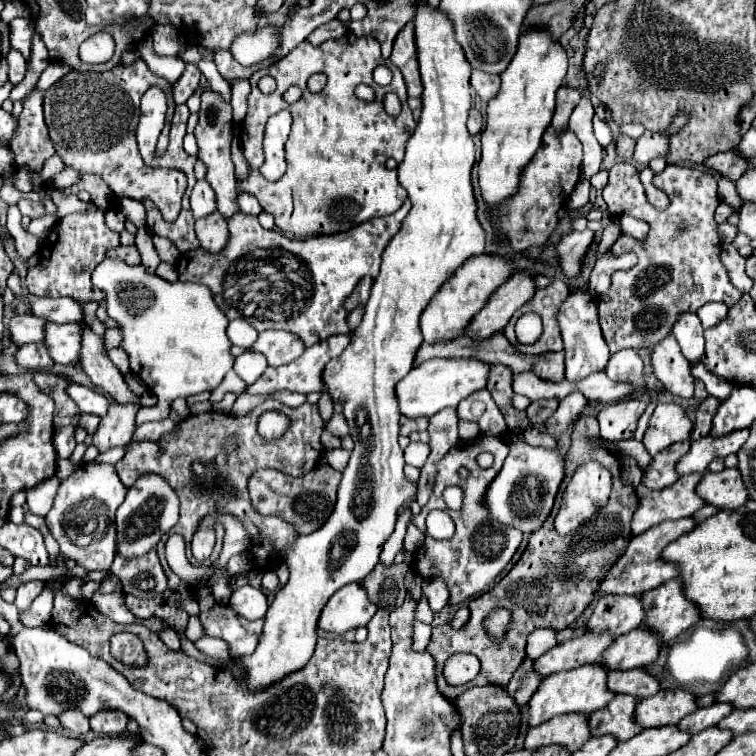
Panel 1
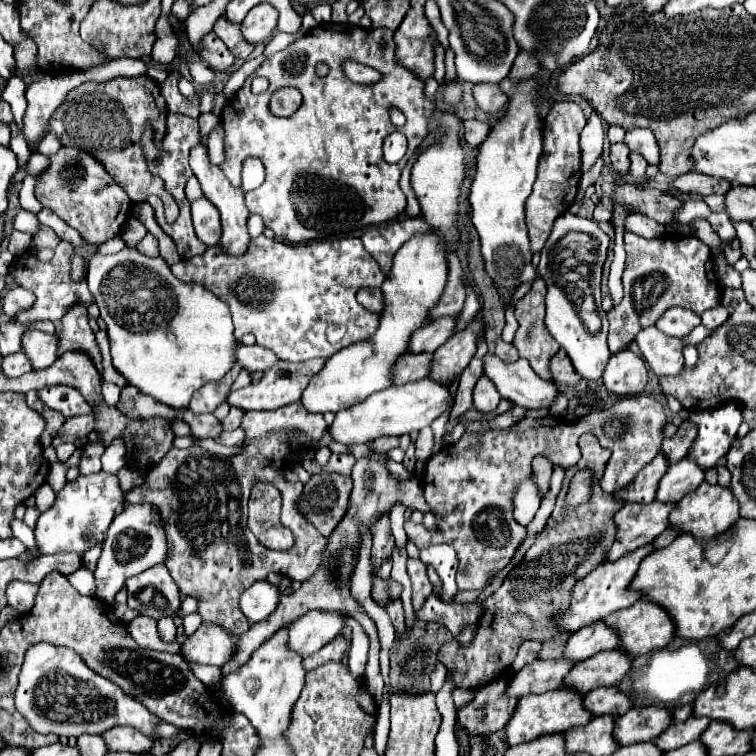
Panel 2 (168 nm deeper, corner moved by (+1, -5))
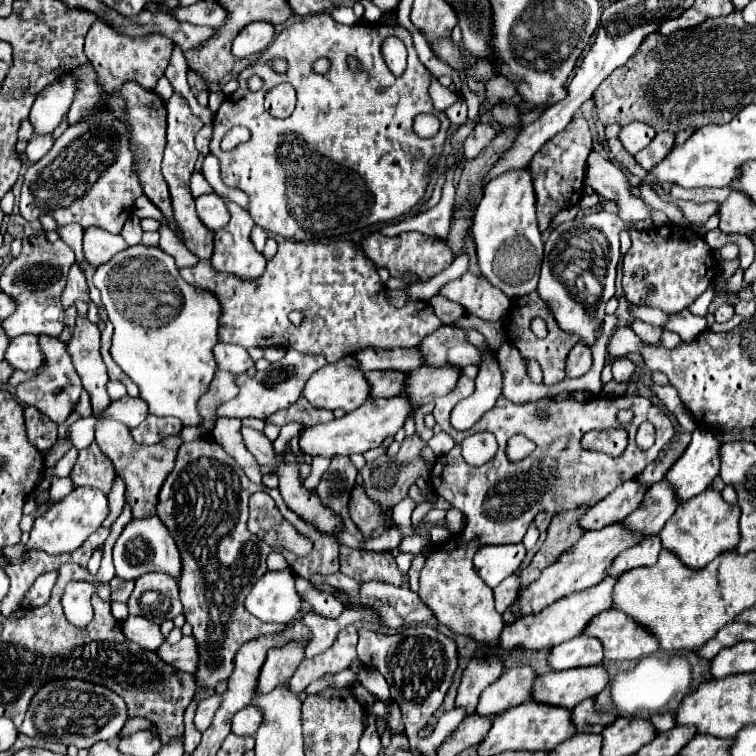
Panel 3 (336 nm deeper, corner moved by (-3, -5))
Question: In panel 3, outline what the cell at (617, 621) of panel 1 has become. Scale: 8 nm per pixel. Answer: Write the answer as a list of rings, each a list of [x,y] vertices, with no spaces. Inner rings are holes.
[[[579,635],[579,637],[573,637],[571,641],[565,641],[557,647],[553,647],[547,661],[553,671],[599,665],[603,661],[601,643],[593,637]]]

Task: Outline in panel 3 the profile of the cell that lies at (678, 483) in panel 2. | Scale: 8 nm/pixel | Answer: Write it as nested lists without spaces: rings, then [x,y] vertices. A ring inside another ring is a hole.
[[[659,481],[657,485],[651,485],[651,489],[645,493],[645,499],[641,505],[629,513],[621,525],[633,533],[639,535],[657,535],[661,527],[667,523],[667,519],[675,513],[679,501],[669,487],[667,481]]]

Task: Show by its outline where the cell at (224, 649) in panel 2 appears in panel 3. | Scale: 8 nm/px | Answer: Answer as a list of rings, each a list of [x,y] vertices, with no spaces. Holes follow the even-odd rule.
[[[183,637],[175,645],[169,645],[165,641],[159,645],[159,649],[155,653],[159,655],[159,659],[163,659],[167,665],[171,665],[179,671],[193,673],[193,669],[197,667],[197,645],[195,645],[193,637]]]

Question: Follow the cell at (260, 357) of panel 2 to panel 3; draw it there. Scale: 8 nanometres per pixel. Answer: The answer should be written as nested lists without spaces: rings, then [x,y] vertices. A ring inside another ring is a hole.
[[[217,343],[213,347],[213,355],[217,361],[217,369],[219,371],[227,371],[227,373],[245,373],[249,367],[253,367],[255,363],[251,361],[249,353],[245,349],[241,349],[239,345],[225,345],[225,343]]]

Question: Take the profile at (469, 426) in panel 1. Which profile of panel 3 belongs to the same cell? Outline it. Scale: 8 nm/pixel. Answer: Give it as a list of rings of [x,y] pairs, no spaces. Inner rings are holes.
[[[515,435],[511,437],[507,443],[507,456],[511,462],[518,462],[530,455],[535,449],[535,444],[523,437]]]

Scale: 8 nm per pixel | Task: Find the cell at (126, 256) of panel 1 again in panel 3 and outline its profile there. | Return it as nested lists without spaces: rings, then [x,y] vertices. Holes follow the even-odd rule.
[[[97,227],[85,229],[83,255],[85,255],[87,263],[91,263],[95,267],[107,263],[109,259],[115,257],[115,253],[123,251],[125,247],[127,247],[127,243],[123,241],[121,235],[111,235],[111,233],[105,233],[103,229],[97,229]]]

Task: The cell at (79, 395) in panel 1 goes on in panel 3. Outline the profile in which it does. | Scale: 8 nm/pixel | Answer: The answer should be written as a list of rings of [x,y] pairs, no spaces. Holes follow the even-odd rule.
[[[39,335],[39,347],[41,347],[41,355],[45,357],[43,367],[37,371],[35,377],[31,377],[31,379],[17,385],[15,397],[17,397],[19,403],[33,405],[43,415],[47,415],[53,423],[61,425],[69,417],[73,407],[77,405],[77,397],[81,395],[83,385],[81,385],[81,379],[79,379],[75,367],[73,367],[67,345],[61,339],[51,337],[51,335]]]

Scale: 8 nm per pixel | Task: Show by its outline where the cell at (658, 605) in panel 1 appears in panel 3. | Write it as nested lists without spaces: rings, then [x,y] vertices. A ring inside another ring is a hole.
[[[607,609],[595,615],[583,629],[585,637],[595,637],[603,643],[605,659],[641,659],[657,651],[657,639],[649,637],[645,629],[637,627],[625,613]]]

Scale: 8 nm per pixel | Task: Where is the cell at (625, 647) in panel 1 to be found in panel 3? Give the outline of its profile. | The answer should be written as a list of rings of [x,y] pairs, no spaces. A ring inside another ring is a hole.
[[[601,665],[569,671],[549,671],[535,679],[531,699],[573,709],[583,699],[595,697],[609,683],[609,675]]]

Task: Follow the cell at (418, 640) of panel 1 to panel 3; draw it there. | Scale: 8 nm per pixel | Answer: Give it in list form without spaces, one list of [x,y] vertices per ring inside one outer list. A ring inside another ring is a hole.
[[[407,495],[401,503],[397,503],[393,507],[393,523],[395,525],[401,525],[403,529],[403,537],[409,537],[409,529],[411,529],[411,513],[415,509],[415,501]]]

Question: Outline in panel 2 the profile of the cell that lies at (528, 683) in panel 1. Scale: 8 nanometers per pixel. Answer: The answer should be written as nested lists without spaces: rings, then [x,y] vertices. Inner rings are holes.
[[[507,679],[485,685],[467,709],[459,711],[459,723],[471,735],[491,735],[507,725],[511,713],[515,713],[517,699],[507,695]]]

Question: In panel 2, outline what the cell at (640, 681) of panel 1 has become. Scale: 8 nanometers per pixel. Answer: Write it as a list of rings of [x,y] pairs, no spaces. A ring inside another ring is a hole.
[[[613,685],[613,687],[597,687],[589,691],[583,705],[589,707],[589,711],[593,711],[595,715],[605,715],[605,713],[621,715],[633,707],[633,699]]]

